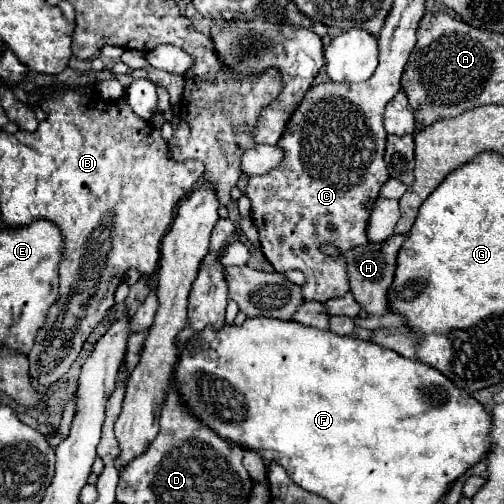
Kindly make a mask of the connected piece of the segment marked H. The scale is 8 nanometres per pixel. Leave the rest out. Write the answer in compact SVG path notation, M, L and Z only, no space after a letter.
M390 236L384 242L378 244L364 244L360 248L352 248L344 254L346 258L346 272L348 272L348 282L350 282L350 292L354 294L356 302L368 312L368 314L388 314L388 304L386 304L386 292L388 286L394 280L394 270L396 270L396 254L400 246L404 244L406 236Z

